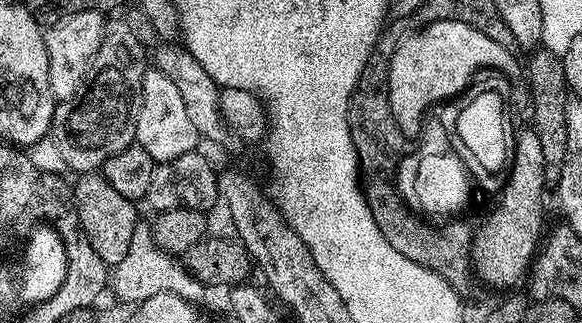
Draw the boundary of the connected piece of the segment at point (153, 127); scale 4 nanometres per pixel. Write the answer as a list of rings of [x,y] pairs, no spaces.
[[[149,68],[145,71],[145,78],[141,81],[139,91],[139,105],[135,110],[137,120],[136,145],[145,149],[154,163],[173,164],[181,154],[193,154],[196,151],[199,135],[190,118],[186,115],[186,107],[179,91],[171,80],[159,69]]]

